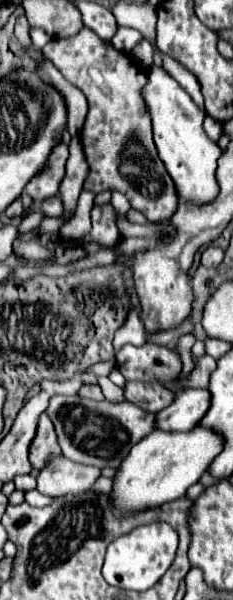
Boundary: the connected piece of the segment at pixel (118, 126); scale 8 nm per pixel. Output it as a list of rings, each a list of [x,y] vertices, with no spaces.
[[[81,28],[79,34],[71,38],[53,38],[43,50],[47,60],[55,64],[55,68],[63,74],[67,82],[77,86],[89,102],[89,112],[81,130],[81,144],[89,162],[89,176],[85,180],[85,190],[89,192],[103,192],[103,190],[119,190],[131,202],[131,208],[145,214],[149,222],[163,222],[173,216],[179,206],[179,198],[175,194],[175,184],[171,182],[161,158],[157,156],[153,136],[151,136],[151,122],[141,98],[141,88],[145,84],[145,70],[141,70],[127,54],[109,48],[101,42],[101,38],[91,28]]]

